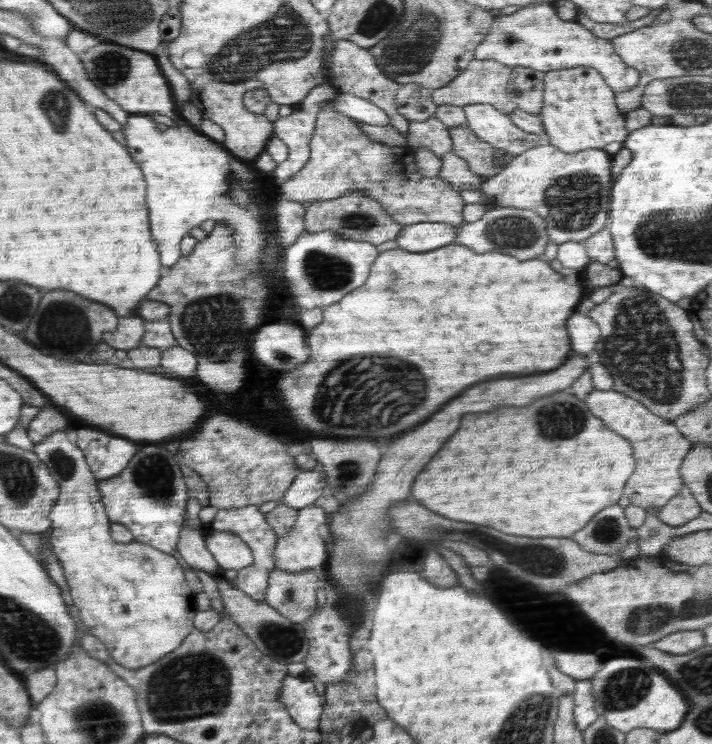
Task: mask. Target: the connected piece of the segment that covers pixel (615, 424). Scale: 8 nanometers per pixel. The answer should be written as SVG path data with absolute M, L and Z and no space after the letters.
M594 389L583 401L594 416L604 420L610 430L626 438L632 445L636 467L622 490L622 494L630 500L631 506L643 509L662 508L670 503L674 496L684 491L685 485L679 469L692 443L678 430L674 422L656 416L637 400L614 389Z

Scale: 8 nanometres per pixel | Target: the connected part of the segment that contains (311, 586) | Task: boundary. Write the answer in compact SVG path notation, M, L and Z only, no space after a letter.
M274 568L268 576L265 604L296 624L305 623L317 608L319 576L311 570L286 572Z

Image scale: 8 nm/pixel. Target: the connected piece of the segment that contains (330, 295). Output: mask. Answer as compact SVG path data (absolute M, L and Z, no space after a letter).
M334 231L305 232L284 249L283 278L287 298L302 311L332 306L366 282L370 266L378 255L376 245L366 241L350 240Z

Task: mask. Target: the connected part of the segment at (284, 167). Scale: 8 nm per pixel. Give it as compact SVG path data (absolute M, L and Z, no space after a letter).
M319 84L314 87L306 98L297 106L293 106L293 111L290 115L278 117L276 122L272 123L273 135L276 135L288 147L288 156L284 162L278 163L278 166L273 170L272 176L276 184L280 186L283 182L290 180L297 172L302 170L302 167L308 162L310 156L310 140L314 134L317 124L318 111L320 111L321 102L328 99L330 95L334 95L335 90L329 84Z

